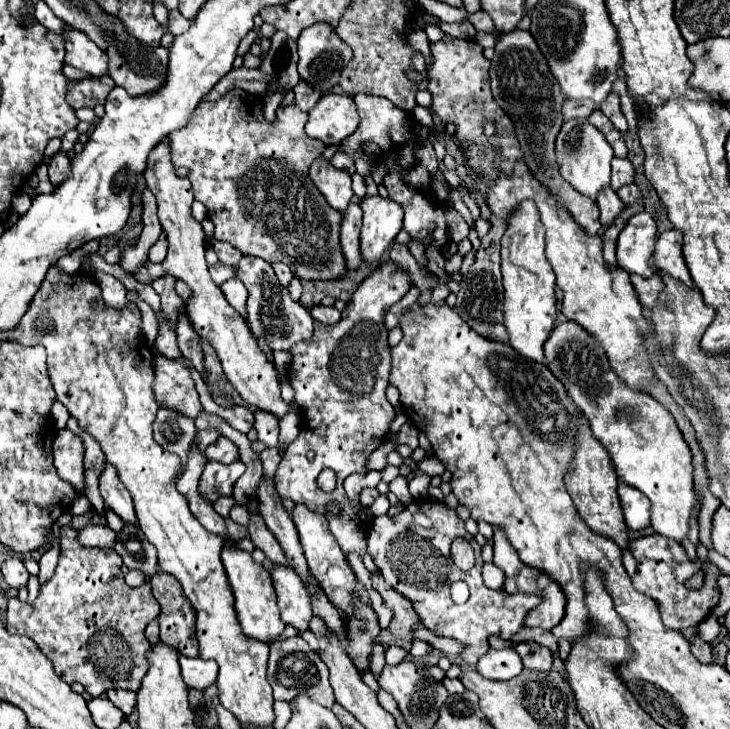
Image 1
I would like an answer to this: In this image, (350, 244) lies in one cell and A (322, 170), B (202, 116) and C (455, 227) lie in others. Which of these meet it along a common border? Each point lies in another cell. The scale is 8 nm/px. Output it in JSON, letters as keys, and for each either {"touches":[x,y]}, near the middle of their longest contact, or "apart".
{"A":{"touches":[348,204]},"B":{"touches":[340,243]},"C":"apart"}

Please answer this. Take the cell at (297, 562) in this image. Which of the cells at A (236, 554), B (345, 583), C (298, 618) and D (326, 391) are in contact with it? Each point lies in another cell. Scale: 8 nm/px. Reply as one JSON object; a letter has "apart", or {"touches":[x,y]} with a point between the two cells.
{"A":"apart","B":{"touches":[300,543]},"C":{"touches":[297,574]},"D":{"touches":[277,489]}}

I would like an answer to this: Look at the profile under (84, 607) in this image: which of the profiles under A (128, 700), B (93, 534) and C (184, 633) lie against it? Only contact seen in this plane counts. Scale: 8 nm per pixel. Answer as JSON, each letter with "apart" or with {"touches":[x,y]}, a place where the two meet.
{"A":{"touches":[120,689]},"B":{"touches":[91,546]},"C":{"touches":[155,598]}}

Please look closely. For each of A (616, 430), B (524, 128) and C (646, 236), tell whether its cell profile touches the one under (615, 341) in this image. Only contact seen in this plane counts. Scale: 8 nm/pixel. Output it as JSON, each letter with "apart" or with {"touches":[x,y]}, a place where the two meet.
{"A":{"touches":[607,356]},"B":{"touches":[557,203]},"C":{"touches":[623,270]}}

